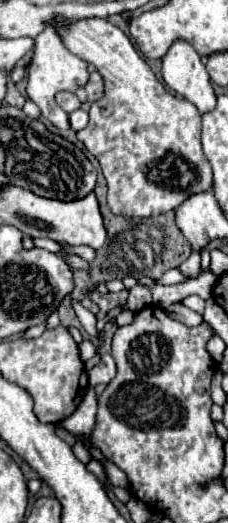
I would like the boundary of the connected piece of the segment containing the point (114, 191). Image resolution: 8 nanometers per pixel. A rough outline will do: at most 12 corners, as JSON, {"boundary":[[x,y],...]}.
{"boundary":[[104,18],[52,20],[104,96],[76,136],[108,208],[212,188],[200,112]]}

